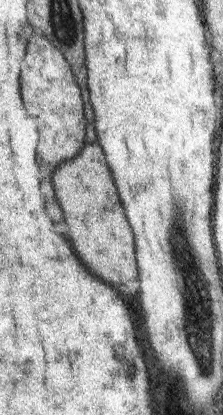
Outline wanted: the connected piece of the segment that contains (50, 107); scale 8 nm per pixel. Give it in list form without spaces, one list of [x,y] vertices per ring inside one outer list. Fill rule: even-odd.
[[[33,28],[27,41],[26,55],[20,63],[19,71],[20,93],[24,109],[31,118],[40,119],[40,123],[46,125],[46,135],[44,135],[44,129],[38,131],[40,137],[38,137],[38,147],[36,147],[36,155],[40,159],[38,161],[38,167],[40,167],[39,185],[42,187],[42,201],[44,201],[44,209],[46,209],[50,221],[60,223],[62,211],[60,211],[56,197],[52,193],[51,174],[59,163],[78,155],[78,152],[86,144],[84,125],[87,121],[83,112],[81,93],[63,55],[39,31],[35,31]],[[46,153],[48,153],[48,161],[46,161]]]

